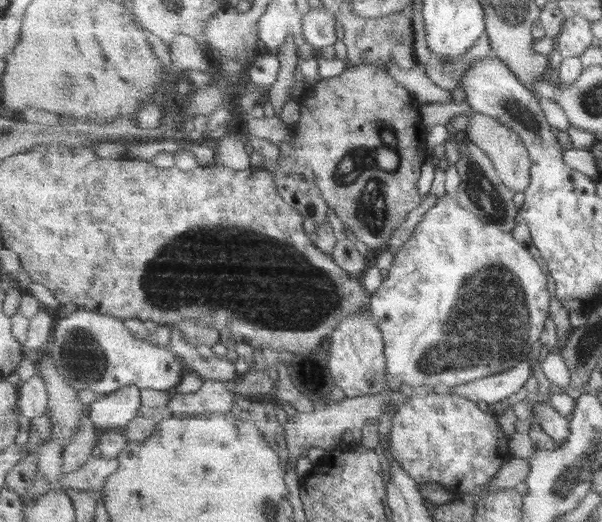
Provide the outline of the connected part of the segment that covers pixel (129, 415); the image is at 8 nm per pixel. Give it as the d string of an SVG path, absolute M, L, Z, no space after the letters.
M128 385L115 393L99 396L90 406L89 416L103 432L125 432L142 404L142 389L138 385Z

